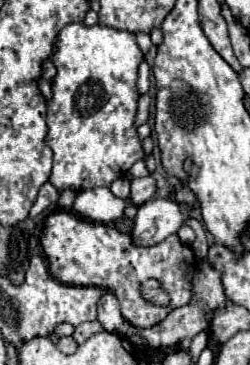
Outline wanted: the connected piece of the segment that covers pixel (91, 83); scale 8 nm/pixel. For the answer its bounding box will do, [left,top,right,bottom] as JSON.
[47,24,143,192]

